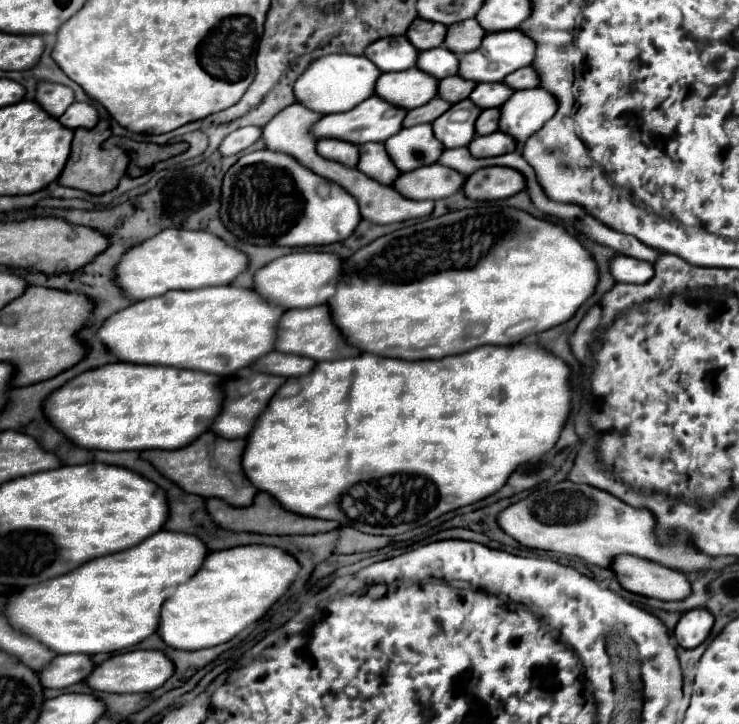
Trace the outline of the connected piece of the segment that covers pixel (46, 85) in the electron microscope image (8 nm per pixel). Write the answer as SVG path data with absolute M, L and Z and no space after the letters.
M40 82L36 90L36 102L54 118L60 118L74 102L74 92L68 86L54 82Z

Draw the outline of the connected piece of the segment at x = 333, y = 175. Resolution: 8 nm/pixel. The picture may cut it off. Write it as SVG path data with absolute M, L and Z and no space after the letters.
M290 104L290 108L284 108L280 110L264 128L262 128L262 140L266 144L268 150L272 152L284 152L284 154L290 154L294 156L302 166L310 168L314 174L326 178L326 180L332 180L336 182L338 186L342 186L346 192L350 192L354 196L354 168L346 168L338 162L332 162L332 160L326 160L322 158L318 152L316 152L316 140L310 136L310 126L320 118L322 114L316 114L308 108L304 108L302 104Z

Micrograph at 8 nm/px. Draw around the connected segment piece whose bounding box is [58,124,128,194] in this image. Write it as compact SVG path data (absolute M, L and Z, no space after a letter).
M98 124L92 130L78 128L74 130L72 154L58 178L58 184L78 188L90 194L106 194L118 186L120 178L126 174L126 168L128 168L128 156L108 156L102 148L98 148Z

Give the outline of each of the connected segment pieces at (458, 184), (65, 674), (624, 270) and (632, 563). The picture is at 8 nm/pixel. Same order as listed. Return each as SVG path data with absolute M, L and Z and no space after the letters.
M436 162L426 168L400 174L392 186L398 188L404 198L442 200L456 194L462 188L464 180L466 178L460 172L454 172L452 168L446 168Z
M56 656L38 672L38 678L44 688L62 690L70 684L82 682L92 672L92 668L94 664L88 656Z
M618 254L618 256L614 256L610 260L610 274L614 276L616 282L642 284L642 282L650 280L650 276L652 276L652 264Z
M620 554L610 562L622 588L658 600L684 600L690 596L690 584L678 570L670 570L658 562L638 556Z

